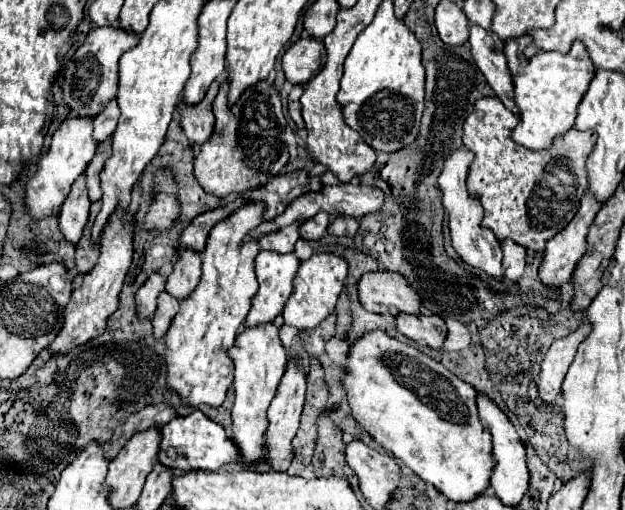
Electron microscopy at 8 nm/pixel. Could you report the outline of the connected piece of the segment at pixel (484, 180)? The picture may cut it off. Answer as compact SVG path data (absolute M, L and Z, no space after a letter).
M481 98L475 102L473 112L469 114L463 126L463 146L475 154L469 166L469 192L475 194L483 206L481 226L495 232L497 240L513 240L527 248L529 252L543 252L545 242L561 232L577 214L581 196L587 192L587 174L585 162L597 142L597 134L593 130L579 132L569 130L565 138L557 138L557 142L549 150L527 150L511 140L511 130L517 126L517 116L509 112L499 98Z

